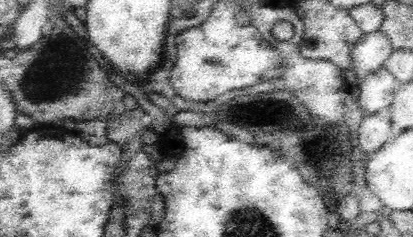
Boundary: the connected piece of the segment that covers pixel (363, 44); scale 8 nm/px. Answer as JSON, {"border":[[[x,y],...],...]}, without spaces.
{"border":[[[379,30],[366,34],[350,51],[351,70],[354,70],[359,81],[362,81],[382,68],[392,54],[393,48],[389,38]]]}

